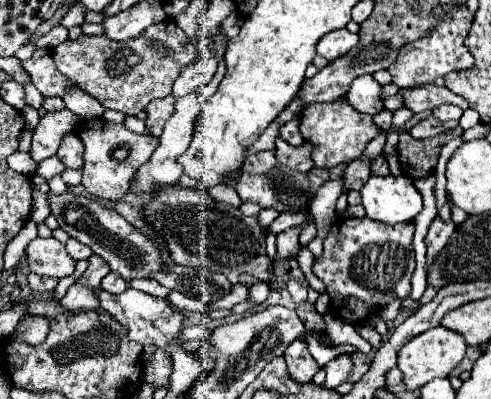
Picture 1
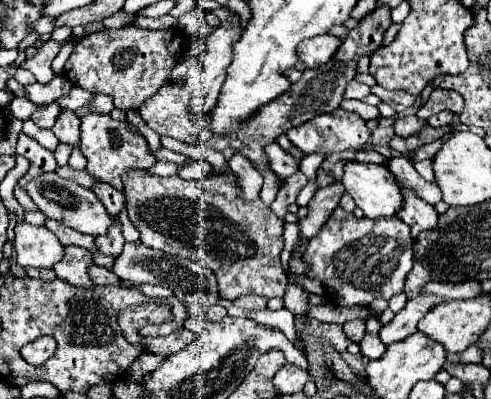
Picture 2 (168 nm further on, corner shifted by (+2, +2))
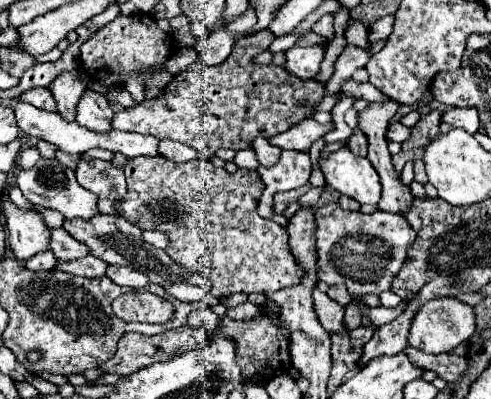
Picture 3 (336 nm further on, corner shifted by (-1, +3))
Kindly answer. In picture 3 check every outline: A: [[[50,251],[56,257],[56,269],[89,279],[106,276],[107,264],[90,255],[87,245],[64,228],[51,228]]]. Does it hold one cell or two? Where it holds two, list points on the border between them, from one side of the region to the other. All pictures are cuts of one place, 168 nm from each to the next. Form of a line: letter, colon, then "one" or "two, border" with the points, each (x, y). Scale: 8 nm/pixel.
A: two, border (89, 255), (87, 254), (74, 260), (57, 260)

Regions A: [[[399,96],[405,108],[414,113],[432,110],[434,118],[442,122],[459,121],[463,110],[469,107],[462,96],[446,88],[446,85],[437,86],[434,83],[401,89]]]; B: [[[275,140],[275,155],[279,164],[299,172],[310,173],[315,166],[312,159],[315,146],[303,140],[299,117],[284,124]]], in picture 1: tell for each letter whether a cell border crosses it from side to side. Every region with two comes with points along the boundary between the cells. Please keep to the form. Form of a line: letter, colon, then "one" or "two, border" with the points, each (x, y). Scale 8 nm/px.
A: two, border (463, 109), (453, 103), (440, 103), (432, 110)
B: two, border (279, 136), (292, 145), (305, 141)

